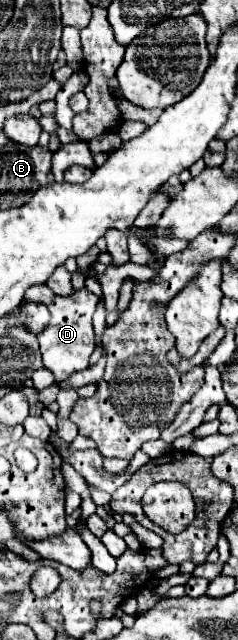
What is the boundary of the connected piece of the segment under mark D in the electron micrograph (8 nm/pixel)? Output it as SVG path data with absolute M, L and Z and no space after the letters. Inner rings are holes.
M34 285L26 291L24 303L44 303L50 311L50 321L46 323L46 329L38 333L38 341L42 351L42 363L48 371L52 371L54 385L60 385L62 381L70 379L72 373L86 369L90 365L88 359L96 347L92 325L92 317L96 311L96 295L88 289L80 289L72 291L66 297L58 297L46 285Z

